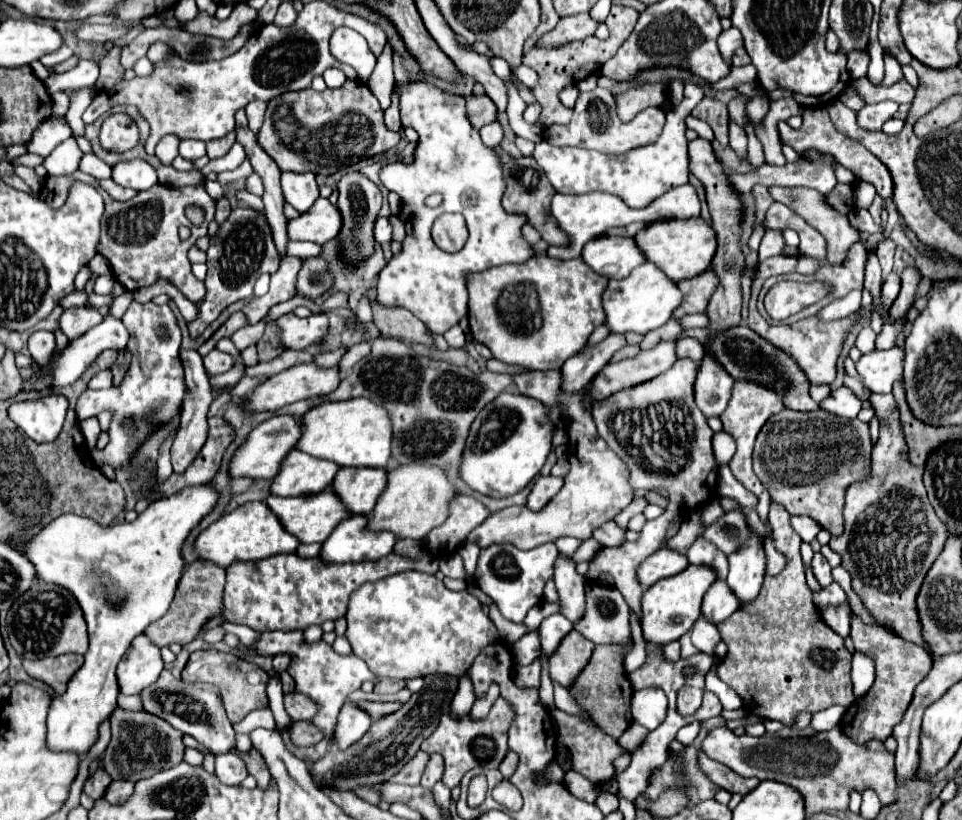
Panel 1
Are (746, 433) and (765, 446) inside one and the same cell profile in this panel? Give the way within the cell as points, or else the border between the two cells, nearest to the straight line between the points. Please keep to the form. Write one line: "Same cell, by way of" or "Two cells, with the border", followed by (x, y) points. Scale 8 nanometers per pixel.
Two cells, with the border (765, 486), (761, 484), (752, 467), (754, 443), (765, 422), (770, 417), (773, 417), (773, 414), (781, 413), (782, 410)

